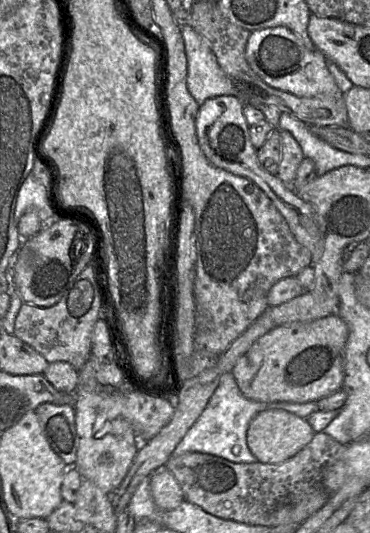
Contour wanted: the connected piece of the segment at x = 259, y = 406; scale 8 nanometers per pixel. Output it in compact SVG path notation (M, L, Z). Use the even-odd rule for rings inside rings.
M231 371L226 372L221 376L220 382L205 409L179 442L172 456L180 456L189 452L199 452L221 457L235 463L256 462L256 457L247 445L247 430L252 418L257 413L267 409L285 410L302 418L306 418L312 413L319 411L316 401L304 403L265 403L248 399L240 391Z

